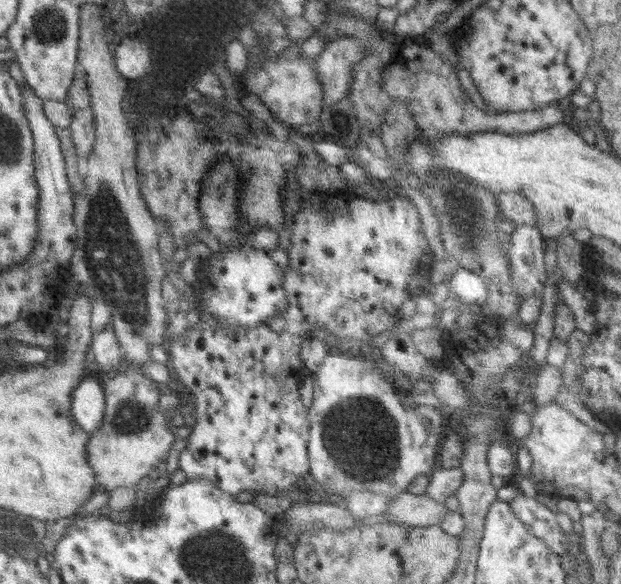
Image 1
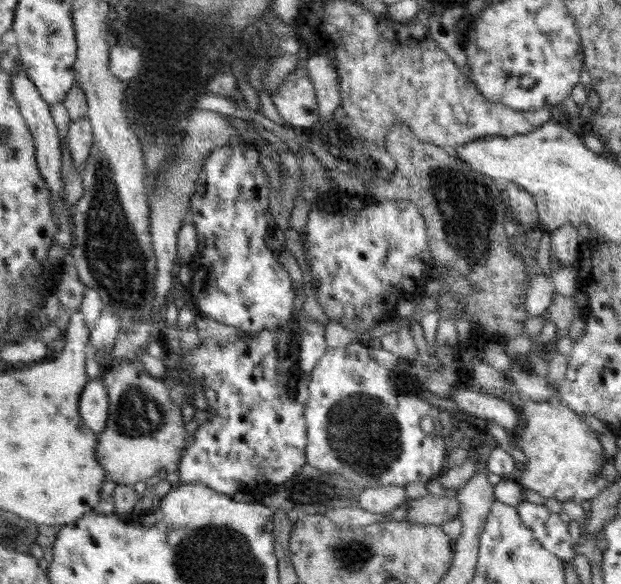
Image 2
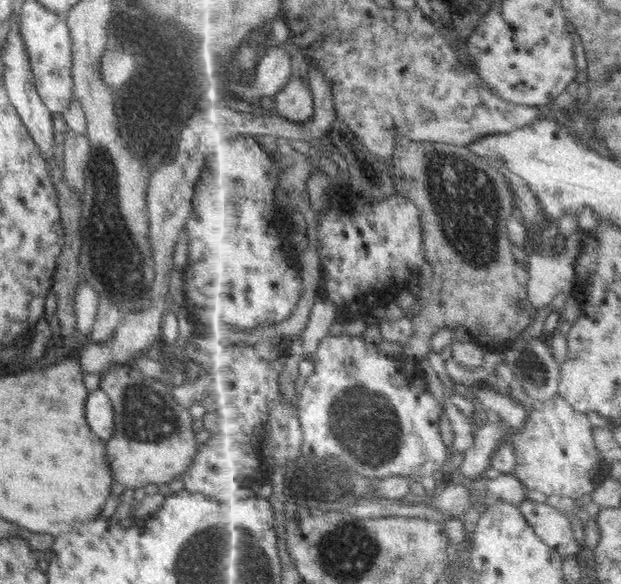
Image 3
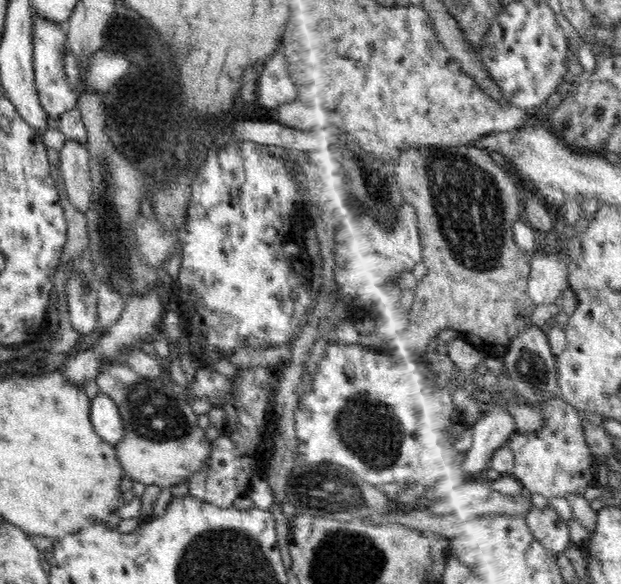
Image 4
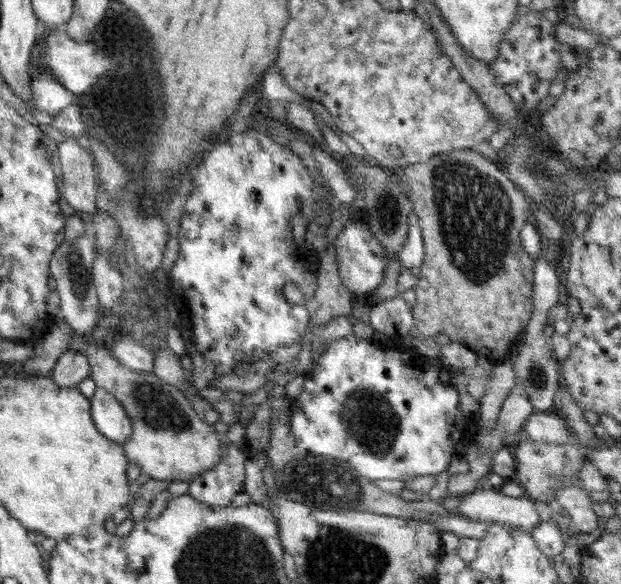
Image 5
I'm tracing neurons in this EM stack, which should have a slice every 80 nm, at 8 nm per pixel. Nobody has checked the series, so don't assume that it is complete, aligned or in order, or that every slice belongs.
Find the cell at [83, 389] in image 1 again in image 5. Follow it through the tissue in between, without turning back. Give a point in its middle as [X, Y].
[111, 417]

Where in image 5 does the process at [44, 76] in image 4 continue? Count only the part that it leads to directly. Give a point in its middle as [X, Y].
[50, 97]

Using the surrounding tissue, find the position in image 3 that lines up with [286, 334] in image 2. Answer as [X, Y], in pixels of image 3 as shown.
[286, 329]

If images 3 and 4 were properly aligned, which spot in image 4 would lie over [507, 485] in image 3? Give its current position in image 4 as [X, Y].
[505, 485]

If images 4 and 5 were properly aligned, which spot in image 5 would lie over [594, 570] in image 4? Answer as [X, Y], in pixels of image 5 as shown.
[596, 575]

